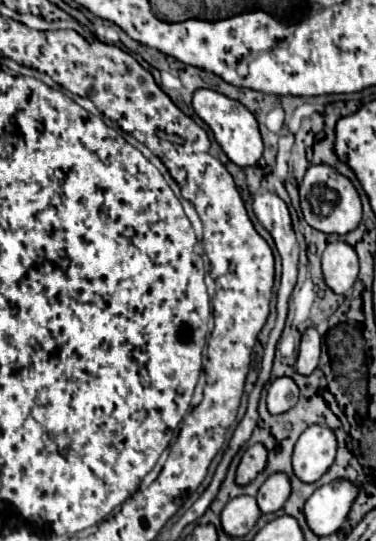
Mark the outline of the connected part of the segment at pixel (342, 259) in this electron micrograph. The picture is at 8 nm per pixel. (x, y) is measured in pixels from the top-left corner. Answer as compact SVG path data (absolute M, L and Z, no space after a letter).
M343 241L329 243L321 261L327 287L337 295L345 295L353 287L359 273L355 249Z

